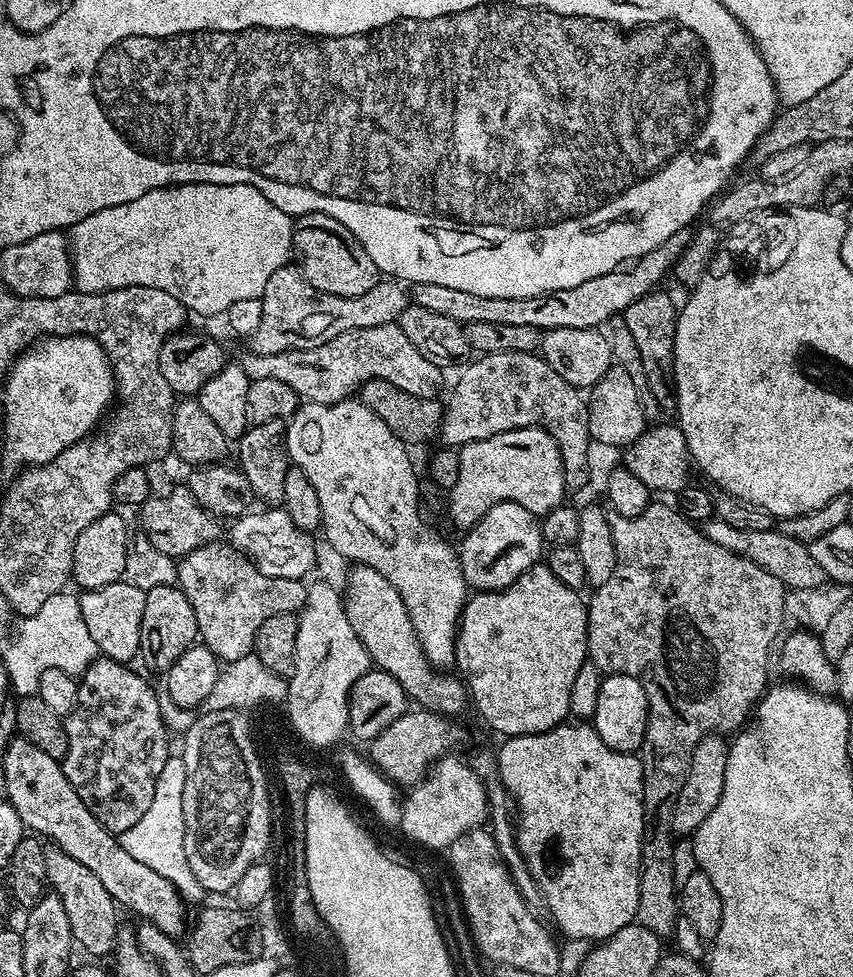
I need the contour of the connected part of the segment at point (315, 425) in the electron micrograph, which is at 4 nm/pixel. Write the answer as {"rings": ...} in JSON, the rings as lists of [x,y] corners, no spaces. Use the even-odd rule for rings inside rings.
{"rings":[[[356,398],[340,400],[337,404],[301,403],[296,411],[292,413],[286,425],[285,450],[287,452],[287,459],[291,461],[295,467],[300,469],[300,472],[312,483],[314,490],[318,494],[320,528],[322,529],[322,533],[324,532],[324,534],[322,534],[323,539],[327,541],[334,550],[338,550],[348,562],[368,564],[374,570],[378,570],[378,574],[382,574],[382,578],[386,578],[386,582],[390,582],[390,586],[394,586],[394,590],[398,590],[398,594],[402,594],[402,602],[406,602],[406,610],[410,614],[410,622],[414,626],[414,634],[418,634],[418,642],[422,646],[426,658],[431,662],[432,667],[437,670],[451,669],[456,662],[456,638],[458,635],[460,616],[464,612],[464,602],[470,595],[470,589],[468,583],[464,581],[464,571],[460,565],[460,557],[457,549],[453,547],[453,545],[451,548],[451,546],[420,517],[420,484],[416,481],[416,472],[412,469],[412,460],[408,457],[409,449],[406,447],[404,441],[399,440],[399,438],[393,434],[390,430],[390,426],[386,426],[386,422],[382,422],[382,418],[378,418],[378,414],[374,414],[374,410],[370,410]]]}

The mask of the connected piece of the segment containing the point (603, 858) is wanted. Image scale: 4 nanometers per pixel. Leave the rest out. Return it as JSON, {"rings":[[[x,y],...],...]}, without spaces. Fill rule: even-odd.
{"rings":[[[565,722],[559,724],[556,728],[551,728],[545,732],[538,734],[526,734],[525,736],[510,736],[503,741],[504,745],[500,748],[500,760],[498,756],[498,775],[500,781],[504,783],[505,788],[508,789],[509,797],[514,801],[514,808],[520,811],[520,821],[517,819],[514,824],[514,831],[516,834],[516,844],[520,848],[522,858],[526,862],[526,866],[530,870],[530,874],[534,878],[534,882],[540,887],[540,894],[542,897],[542,904],[548,907],[548,912],[552,915],[552,920],[569,936],[572,940],[592,940],[591,942],[599,942],[610,939],[614,934],[618,934],[618,930],[622,930],[628,924],[633,923],[636,919],[636,911],[638,910],[638,890],[640,889],[640,843],[642,842],[642,834],[644,833],[644,771],[642,770],[642,762],[639,755],[631,752],[619,752],[610,746],[606,746],[606,742],[602,742],[602,738],[598,738],[596,729],[588,722]]]}

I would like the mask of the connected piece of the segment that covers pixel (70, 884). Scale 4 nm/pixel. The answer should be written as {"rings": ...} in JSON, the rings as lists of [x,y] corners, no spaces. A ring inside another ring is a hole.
{"rings":[[[49,847],[46,851],[46,874],[51,891],[62,898],[62,906],[66,910],[66,918],[70,918],[72,939],[89,952],[89,957],[100,958],[113,951],[117,942],[118,927],[116,928],[116,912],[118,905],[112,895],[98,882],[91,870],[86,870],[82,862],[63,852],[61,848]]]}

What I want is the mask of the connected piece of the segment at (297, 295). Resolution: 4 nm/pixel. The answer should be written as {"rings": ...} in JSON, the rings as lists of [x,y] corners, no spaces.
{"rings":[[[285,266],[270,274],[270,282],[266,282],[262,301],[261,322],[250,336],[251,351],[257,356],[282,354],[291,348],[322,346],[330,342],[330,338],[338,338],[338,334],[346,334],[355,328],[395,324],[402,310],[408,308],[410,296],[401,281],[384,278],[374,286],[374,290],[366,290],[366,294],[342,298],[338,294],[326,294],[310,286],[299,268]]]}

